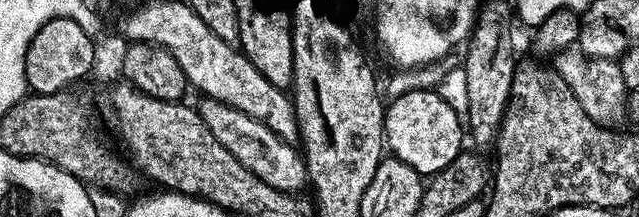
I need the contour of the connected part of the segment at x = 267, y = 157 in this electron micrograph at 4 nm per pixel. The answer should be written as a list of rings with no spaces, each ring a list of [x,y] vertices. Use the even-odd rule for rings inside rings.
[[[208,98],[202,99],[201,102],[199,111],[207,130],[211,130],[211,134],[215,134],[215,138],[219,138],[219,142],[223,142],[223,146],[227,146],[227,150],[231,150],[231,154],[235,154],[235,158],[239,158],[239,162],[243,162],[243,166],[247,166],[251,174],[255,174],[255,178],[263,178],[263,182],[267,182],[267,186],[275,186],[275,190],[294,194],[304,189],[301,187],[306,187],[307,169],[304,155],[298,149],[296,152],[290,141],[281,140],[263,121],[231,106]]]

